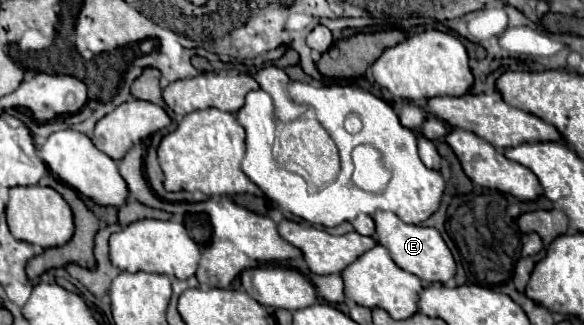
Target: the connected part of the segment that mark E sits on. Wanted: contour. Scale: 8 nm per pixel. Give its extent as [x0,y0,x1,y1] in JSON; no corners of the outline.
[372,210,456,284]

